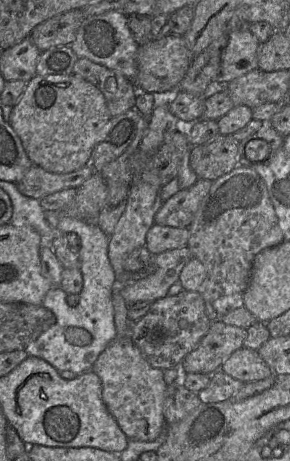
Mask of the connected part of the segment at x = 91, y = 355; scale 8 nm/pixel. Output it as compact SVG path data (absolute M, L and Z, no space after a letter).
M45 211L48 222L58 231L66 234L76 233L80 238L80 247L77 252L79 269L83 276L83 288L79 293L79 302L75 307L70 307L66 302L67 293L59 287L51 287L42 302L42 306L49 309L55 316L55 323L43 332L33 343L26 348L28 356L38 357L51 364L58 372L71 371L81 375L91 371L93 364L105 348L117 337L114 322L114 307L112 303L113 285L116 276L108 257L110 236L105 234L97 225L75 219L57 211Z

